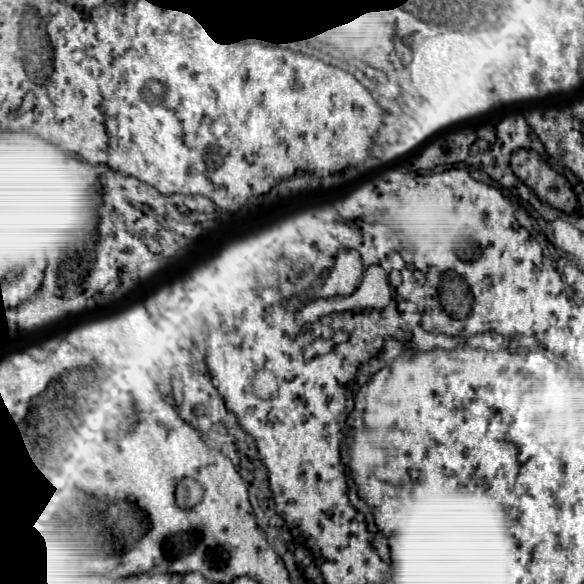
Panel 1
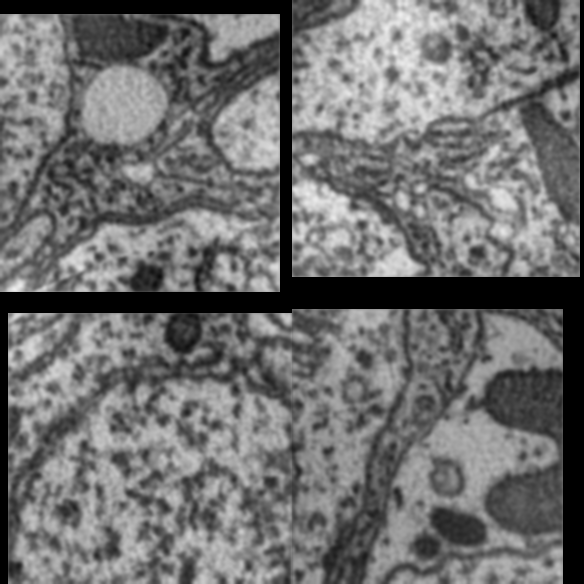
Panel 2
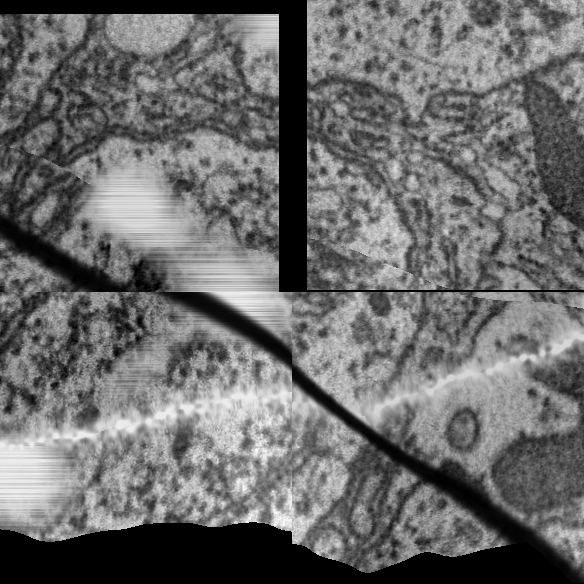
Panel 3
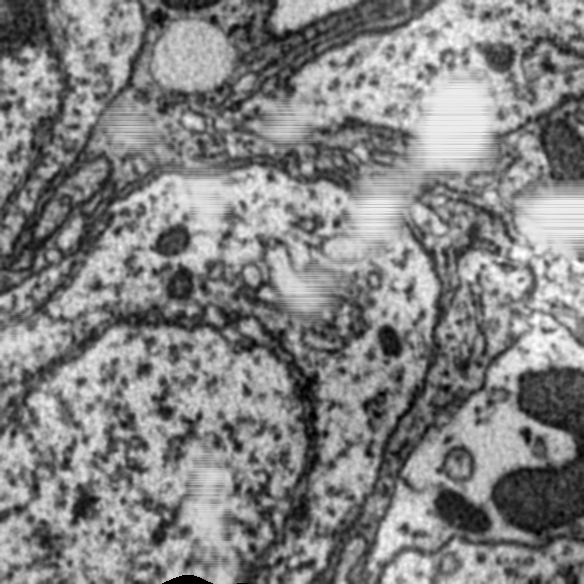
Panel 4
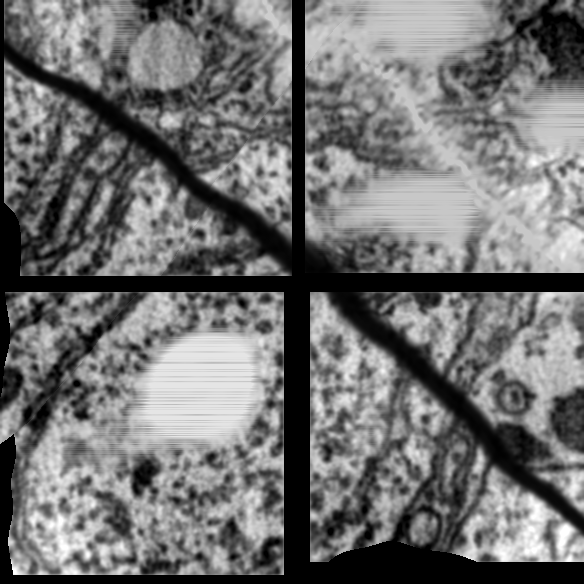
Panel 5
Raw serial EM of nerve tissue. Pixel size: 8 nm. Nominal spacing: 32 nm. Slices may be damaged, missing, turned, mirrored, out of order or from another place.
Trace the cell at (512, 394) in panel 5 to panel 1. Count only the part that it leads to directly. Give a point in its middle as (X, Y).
(188, 494)

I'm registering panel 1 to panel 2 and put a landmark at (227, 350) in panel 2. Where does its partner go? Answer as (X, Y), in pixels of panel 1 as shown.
(412, 316)

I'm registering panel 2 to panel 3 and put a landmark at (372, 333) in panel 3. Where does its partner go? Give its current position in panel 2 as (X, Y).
(362, 391)

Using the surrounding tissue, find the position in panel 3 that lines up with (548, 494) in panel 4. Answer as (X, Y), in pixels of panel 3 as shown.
(547, 468)

